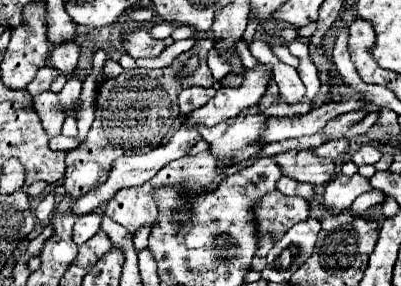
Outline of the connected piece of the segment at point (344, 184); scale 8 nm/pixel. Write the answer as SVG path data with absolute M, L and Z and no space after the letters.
M358 173L352 177L338 175L324 189L324 209L330 213L348 211L350 205L354 203L354 199L368 191L372 191L372 185L366 177L362 177Z

